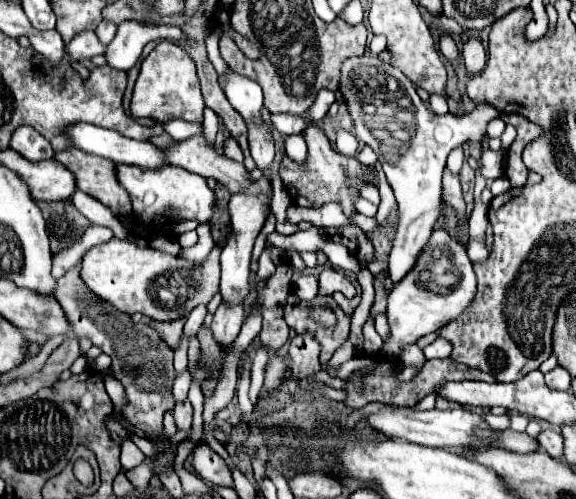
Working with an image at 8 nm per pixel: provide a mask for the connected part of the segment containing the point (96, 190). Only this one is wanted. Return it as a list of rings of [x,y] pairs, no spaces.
[[[79,148],[59,152],[55,154],[55,158],[75,174],[79,190],[109,206],[117,218],[131,214],[131,198],[117,180],[115,162],[87,154]]]

